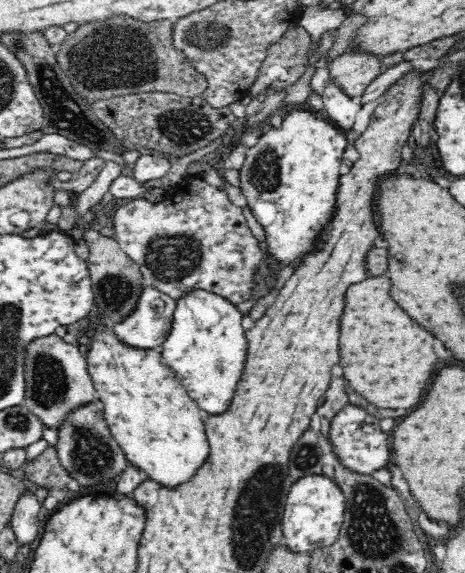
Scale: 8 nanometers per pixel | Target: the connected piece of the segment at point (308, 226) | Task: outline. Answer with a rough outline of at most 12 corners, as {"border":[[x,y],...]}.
{"border":[[298,106],[240,189],[282,268],[318,247],[352,137]]}

